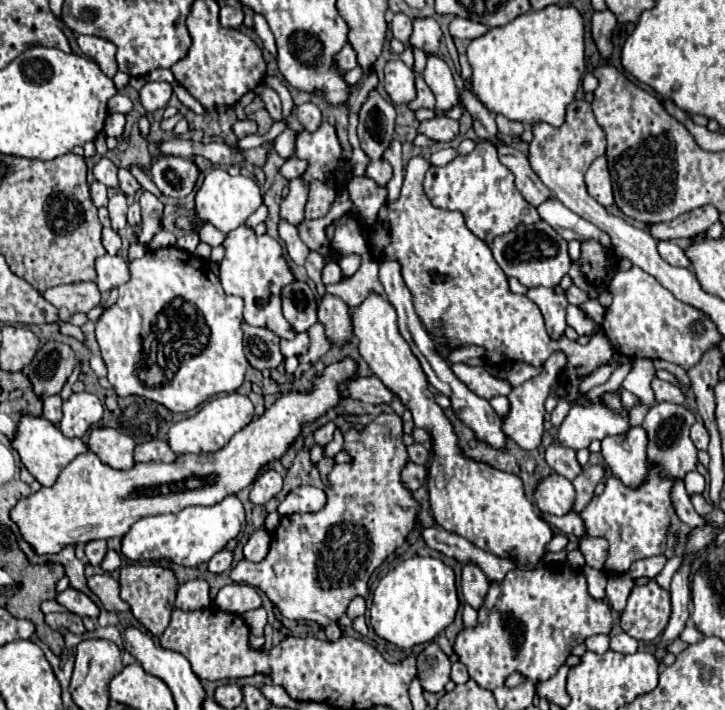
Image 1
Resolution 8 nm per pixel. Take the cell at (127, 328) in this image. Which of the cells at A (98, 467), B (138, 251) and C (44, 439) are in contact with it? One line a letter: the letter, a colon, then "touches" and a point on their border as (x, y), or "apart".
A: apart
B: touches (139, 258)
C: apart

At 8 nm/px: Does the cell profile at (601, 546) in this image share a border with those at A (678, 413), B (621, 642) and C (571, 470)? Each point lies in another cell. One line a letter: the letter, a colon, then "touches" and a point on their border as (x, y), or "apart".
A: touches (608, 547)
B: apart
C: apart

